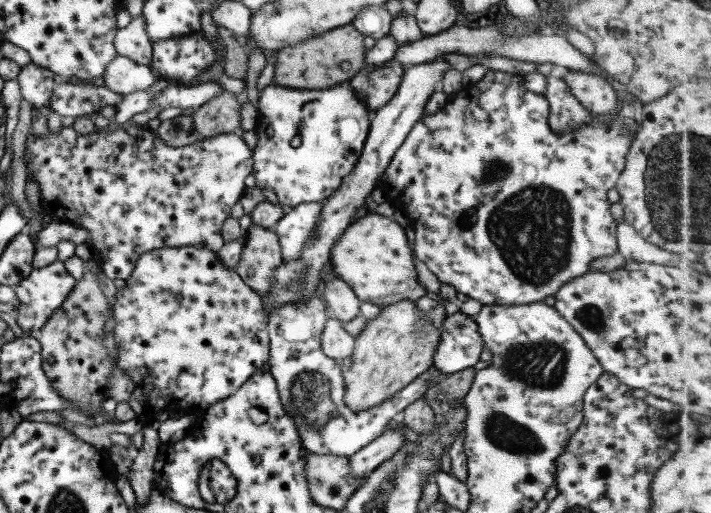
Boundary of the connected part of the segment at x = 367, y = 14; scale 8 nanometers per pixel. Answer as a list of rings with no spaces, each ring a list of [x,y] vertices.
[[[369,5],[363,6],[350,23],[363,36],[377,40],[388,34],[391,21],[391,15],[384,7]]]

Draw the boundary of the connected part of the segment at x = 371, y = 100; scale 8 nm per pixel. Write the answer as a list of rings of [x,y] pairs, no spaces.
[[[390,59],[379,66],[364,65],[347,82],[367,111],[373,111],[381,108],[393,96],[401,77],[403,67]]]

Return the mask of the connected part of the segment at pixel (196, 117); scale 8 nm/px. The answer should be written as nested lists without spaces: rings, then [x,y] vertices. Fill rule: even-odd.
[[[223,90],[196,108],[191,117],[193,117],[193,128],[199,133],[199,138],[239,132],[241,104],[237,102],[235,95],[235,93]]]

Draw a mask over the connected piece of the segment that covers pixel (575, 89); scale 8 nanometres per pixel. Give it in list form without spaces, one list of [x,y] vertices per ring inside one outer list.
[[[566,70],[563,81],[571,94],[591,114],[613,114],[617,112],[617,98],[609,83],[595,74]]]

